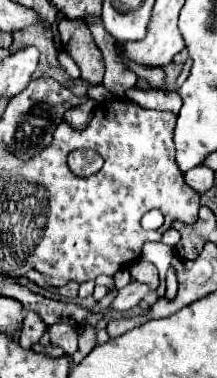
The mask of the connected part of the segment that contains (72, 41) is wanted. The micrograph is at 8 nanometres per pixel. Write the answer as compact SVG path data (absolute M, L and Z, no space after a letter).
M61 16L57 30L61 34L63 48L73 56L73 60L81 68L81 76L87 82L93 82L93 86L101 84L105 74L105 64L103 64L101 50L97 48L85 20L79 18L71 20L67 16Z

